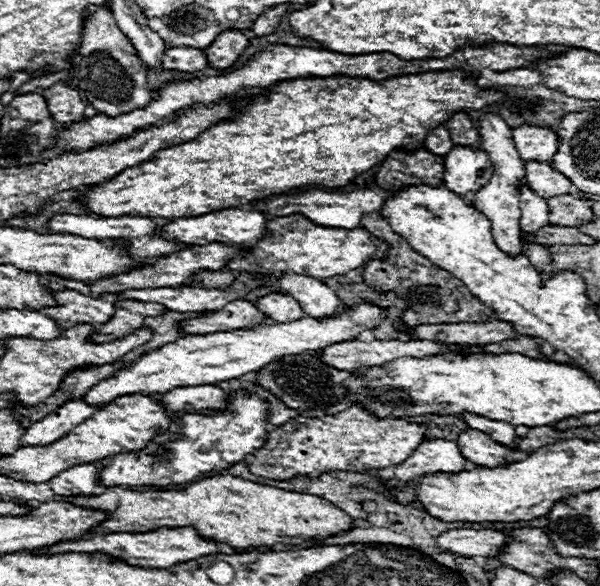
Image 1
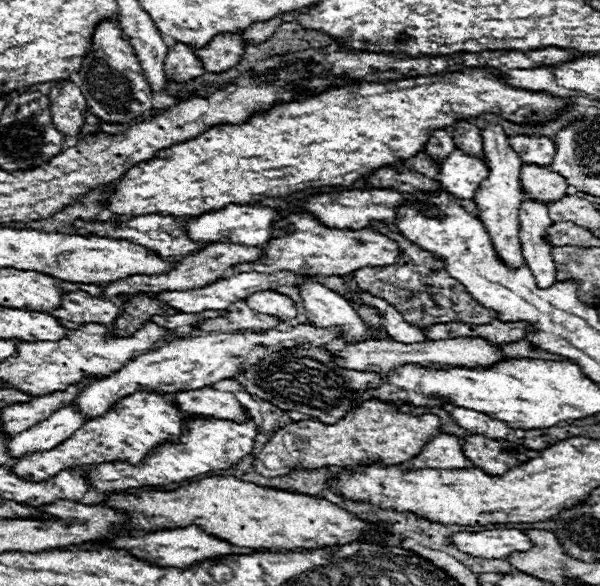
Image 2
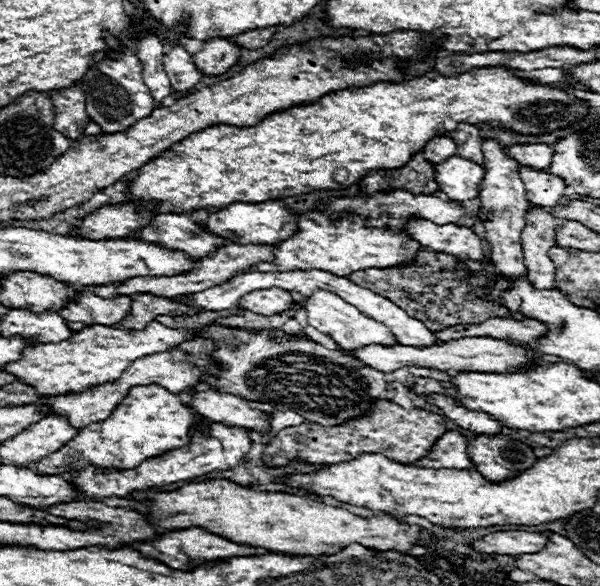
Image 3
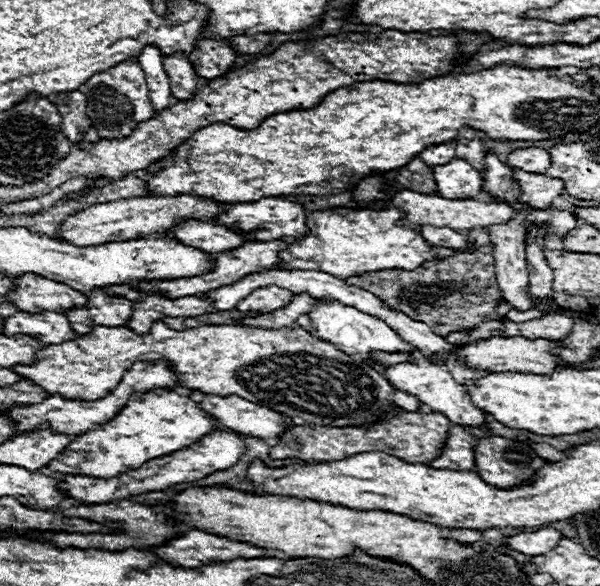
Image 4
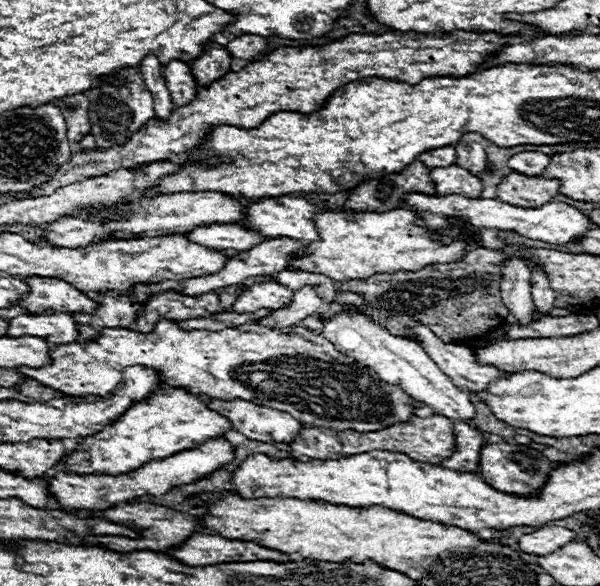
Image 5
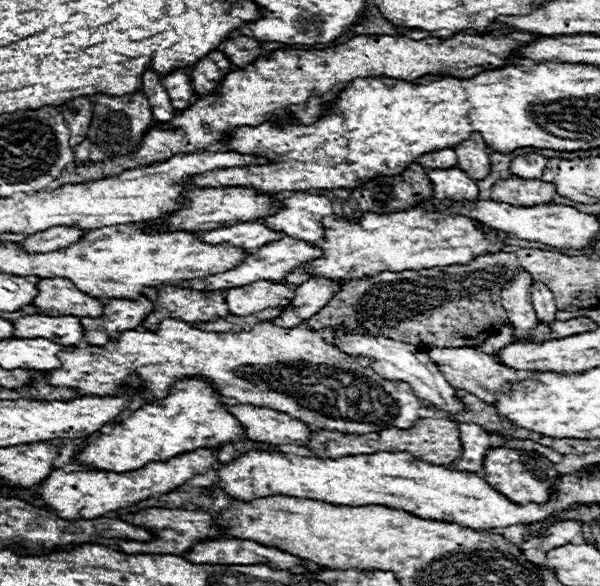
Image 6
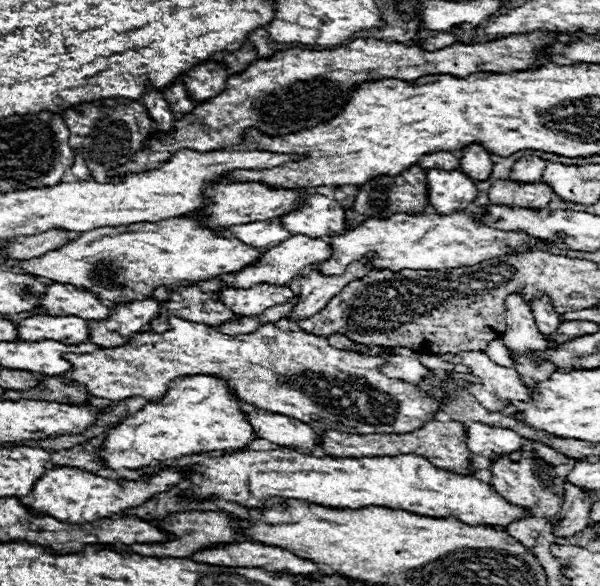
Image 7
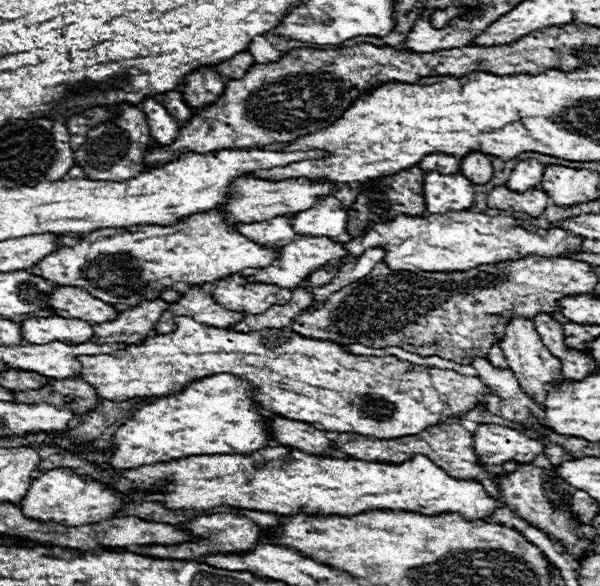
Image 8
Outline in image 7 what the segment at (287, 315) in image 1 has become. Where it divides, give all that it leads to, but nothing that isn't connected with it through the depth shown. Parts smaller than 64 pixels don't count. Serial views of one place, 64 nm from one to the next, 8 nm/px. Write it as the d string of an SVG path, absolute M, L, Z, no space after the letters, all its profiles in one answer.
M256 284L252 288L220 288L218 298L240 316L256 316L266 308L276 304L284 304L294 296L288 286L274 286L274 284Z

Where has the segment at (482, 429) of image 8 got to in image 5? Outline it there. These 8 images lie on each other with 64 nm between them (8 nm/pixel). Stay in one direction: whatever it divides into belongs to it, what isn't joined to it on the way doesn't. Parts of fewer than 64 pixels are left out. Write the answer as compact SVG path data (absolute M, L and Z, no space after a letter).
M454 422L456 450L450 458L442 460L438 466L460 470L460 472L478 472L478 456L484 444L482 434L466 422Z

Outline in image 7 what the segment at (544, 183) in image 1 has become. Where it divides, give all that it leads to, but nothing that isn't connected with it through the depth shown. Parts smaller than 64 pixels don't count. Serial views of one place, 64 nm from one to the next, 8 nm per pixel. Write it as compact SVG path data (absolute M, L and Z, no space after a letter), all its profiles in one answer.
M496 180L488 192L488 198L490 204L540 210L550 204L552 194L552 188L544 182L534 182L532 186L516 186L512 180Z

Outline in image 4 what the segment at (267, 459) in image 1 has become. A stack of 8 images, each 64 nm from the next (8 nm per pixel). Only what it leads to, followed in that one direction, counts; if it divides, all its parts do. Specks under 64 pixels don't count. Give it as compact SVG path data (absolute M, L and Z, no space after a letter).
M400 412L394 418L380 418L372 426L344 426L344 428L322 428L322 426L294 426L286 430L278 444L270 446L272 460L300 458L306 462L336 462L350 458L360 452L386 452L412 464L426 464L440 454L450 430L450 420L438 412Z

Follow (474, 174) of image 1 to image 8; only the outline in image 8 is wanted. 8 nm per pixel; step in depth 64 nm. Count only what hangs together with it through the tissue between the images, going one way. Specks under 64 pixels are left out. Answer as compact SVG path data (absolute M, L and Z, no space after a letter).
M426 172L424 198L426 198L426 210L430 214L468 210L474 204L474 184L460 172L456 174Z

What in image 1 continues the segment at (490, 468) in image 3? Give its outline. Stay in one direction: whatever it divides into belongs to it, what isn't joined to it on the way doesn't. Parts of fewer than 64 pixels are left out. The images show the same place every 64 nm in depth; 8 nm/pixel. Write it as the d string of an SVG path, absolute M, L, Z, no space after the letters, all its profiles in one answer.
M464 428L458 434L456 444L460 446L460 452L466 460L470 460L478 466L486 466L486 468L506 466L504 460L514 452L512 448L506 448L506 446L494 442L484 432L472 430L472 428Z

